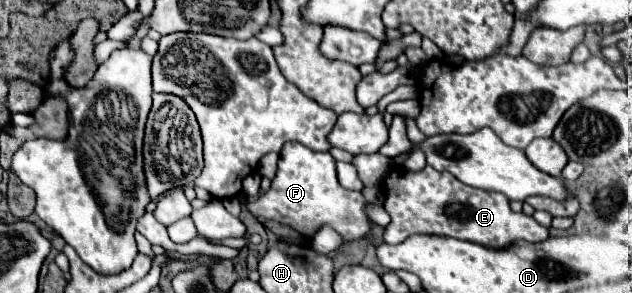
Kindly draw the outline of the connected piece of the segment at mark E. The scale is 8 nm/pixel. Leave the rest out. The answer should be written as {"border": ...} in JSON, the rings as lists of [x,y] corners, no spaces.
{"border":[[[432,166],[418,172],[392,170],[384,182],[384,188],[384,208],[392,218],[384,228],[384,240],[388,244],[400,244],[412,234],[444,234],[490,248],[506,248],[514,240],[542,242],[550,236],[548,228],[540,226],[532,216],[514,212],[504,194],[470,188],[458,182],[458,178],[450,172],[438,172]]]}

